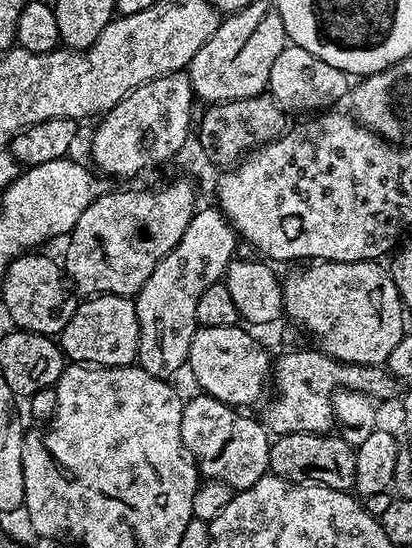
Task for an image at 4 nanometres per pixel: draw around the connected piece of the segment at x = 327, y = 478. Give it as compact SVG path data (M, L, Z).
M296 432L276 437L269 446L269 472L292 484L318 484L349 492L355 482L355 448L337 434Z

